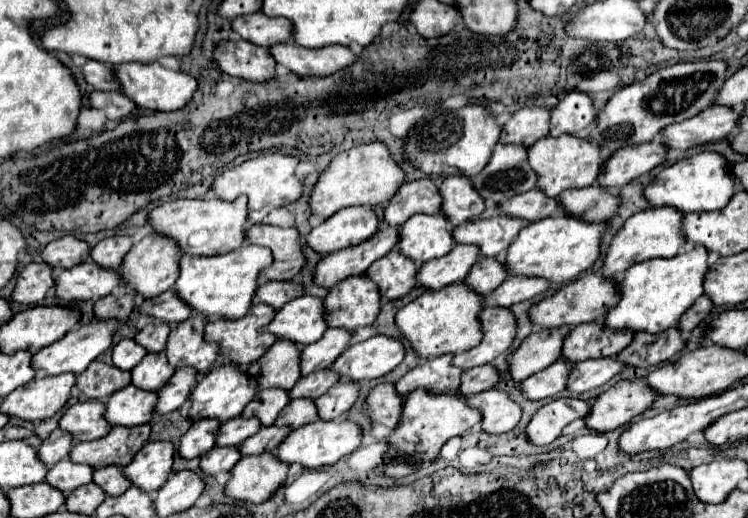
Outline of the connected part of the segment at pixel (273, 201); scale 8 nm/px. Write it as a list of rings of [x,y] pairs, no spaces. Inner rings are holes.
[[[261,154],[257,158],[251,158],[231,170],[225,170],[223,174],[219,174],[213,184],[211,190],[215,192],[217,198],[233,202],[239,196],[247,196],[249,204],[247,204],[247,220],[249,224],[257,224],[261,222],[273,208],[281,208],[287,206],[291,202],[295,202],[301,196],[303,190],[303,182],[301,178],[295,176],[295,166],[299,164],[299,160],[295,156],[287,156],[287,154]]]

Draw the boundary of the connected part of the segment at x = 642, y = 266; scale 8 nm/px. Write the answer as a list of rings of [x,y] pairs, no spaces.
[[[695,246],[691,252],[683,252],[673,258],[649,258],[635,262],[625,270],[621,282],[617,284],[621,300],[605,316],[605,328],[657,334],[677,326],[679,316],[703,294],[703,276],[709,270],[707,258],[709,252],[703,246]]]

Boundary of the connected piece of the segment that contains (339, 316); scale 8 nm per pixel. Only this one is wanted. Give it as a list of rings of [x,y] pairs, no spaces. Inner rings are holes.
[[[351,276],[327,292],[323,308],[329,328],[357,332],[359,328],[371,326],[375,322],[381,310],[379,288],[369,278]]]

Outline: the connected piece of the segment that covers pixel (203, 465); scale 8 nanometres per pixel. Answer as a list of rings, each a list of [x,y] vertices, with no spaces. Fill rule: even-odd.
[[[213,446],[209,452],[205,452],[201,456],[201,462],[199,462],[199,468],[209,474],[209,476],[215,476],[219,472],[229,472],[237,460],[239,460],[239,450],[237,448],[219,448],[219,446]]]

